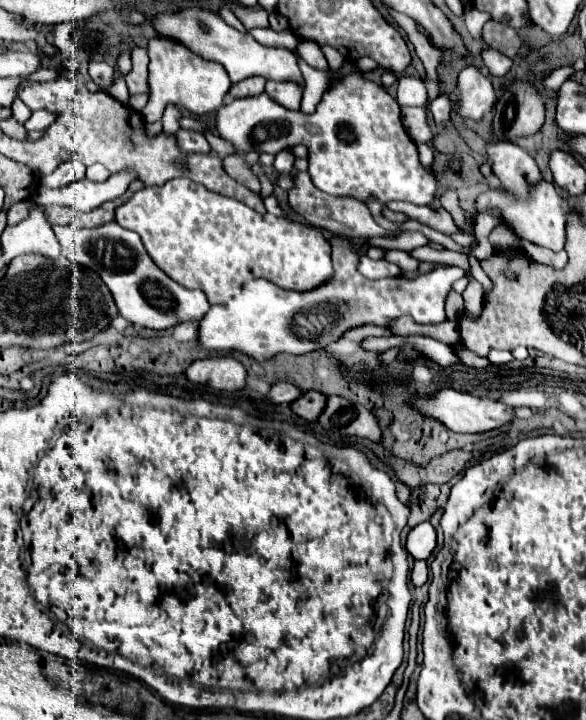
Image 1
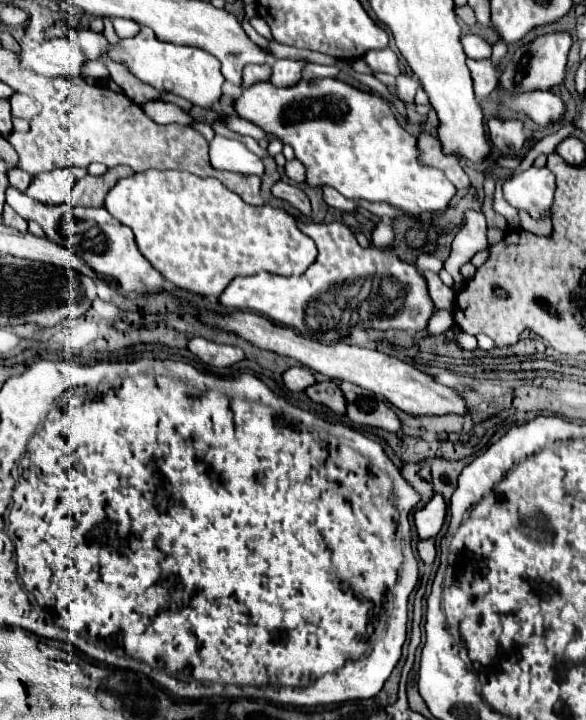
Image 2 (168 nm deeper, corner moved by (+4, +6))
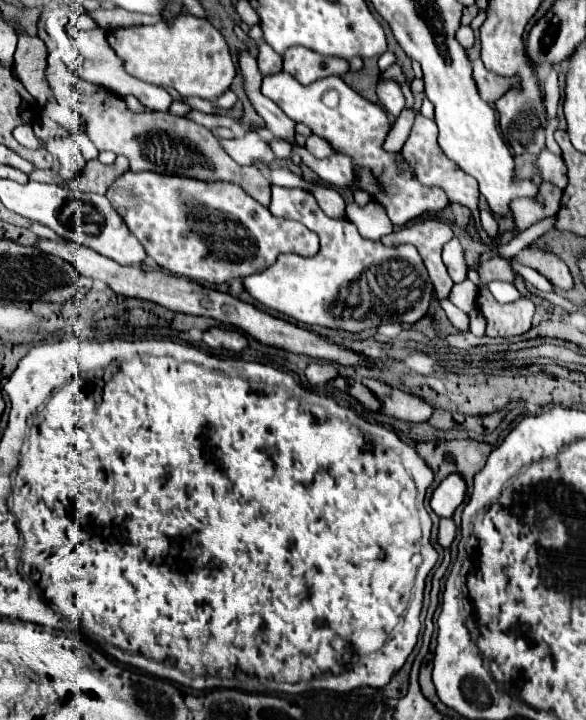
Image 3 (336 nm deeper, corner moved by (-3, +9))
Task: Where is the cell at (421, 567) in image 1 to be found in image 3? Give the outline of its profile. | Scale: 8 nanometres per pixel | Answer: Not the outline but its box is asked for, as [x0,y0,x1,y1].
[438,517,456,549]

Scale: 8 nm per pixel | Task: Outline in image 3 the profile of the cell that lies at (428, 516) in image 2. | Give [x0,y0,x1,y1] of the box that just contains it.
[430,473,466,517]

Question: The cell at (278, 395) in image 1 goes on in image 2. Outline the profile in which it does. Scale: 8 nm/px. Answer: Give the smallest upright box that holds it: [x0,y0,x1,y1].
[283,368,315,392]

